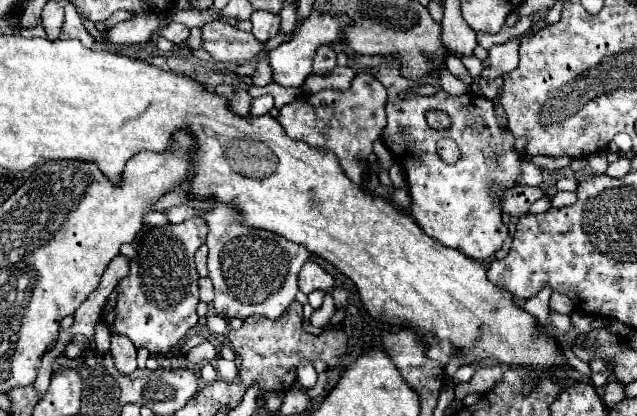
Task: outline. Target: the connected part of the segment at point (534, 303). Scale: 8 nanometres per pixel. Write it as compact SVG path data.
M544 286L544 290L540 290L540 294L536 294L534 298L530 298L528 302L524 302L524 310L528 310L540 324L542 330L552 332L554 326L550 324L550 310L548 310L548 300L550 300L552 288Z

